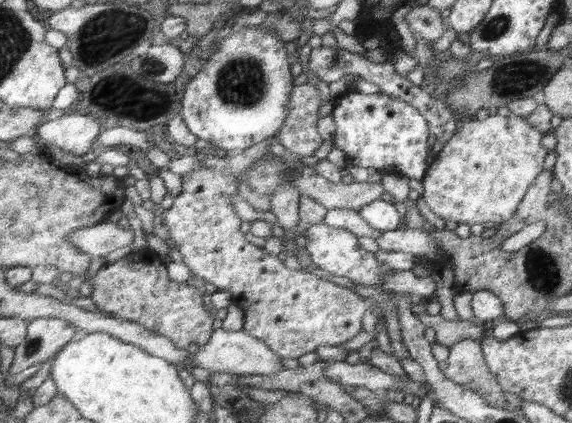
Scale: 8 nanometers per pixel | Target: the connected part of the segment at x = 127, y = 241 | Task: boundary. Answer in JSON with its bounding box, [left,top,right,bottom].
[66,220,134,258]

